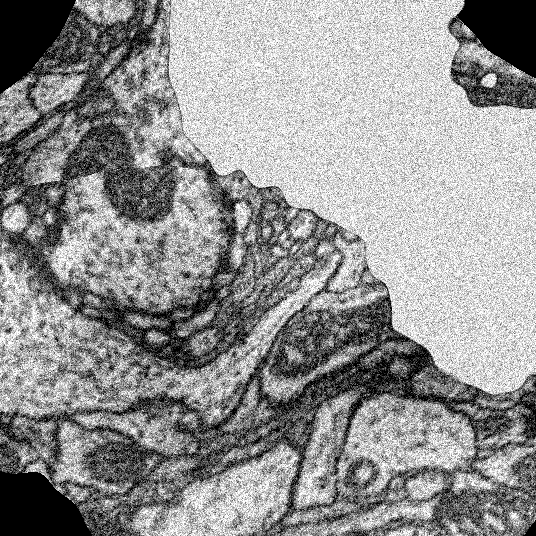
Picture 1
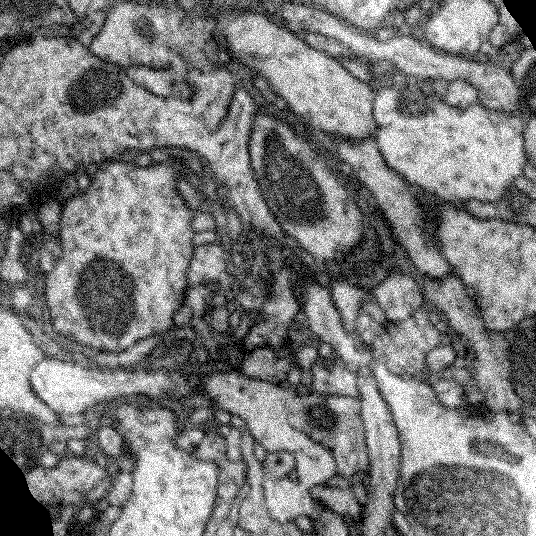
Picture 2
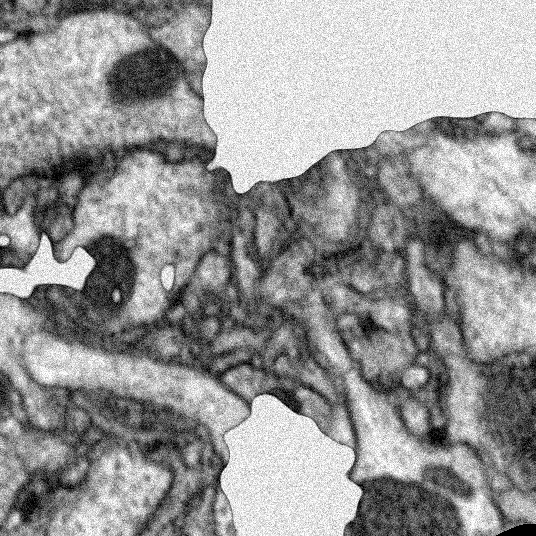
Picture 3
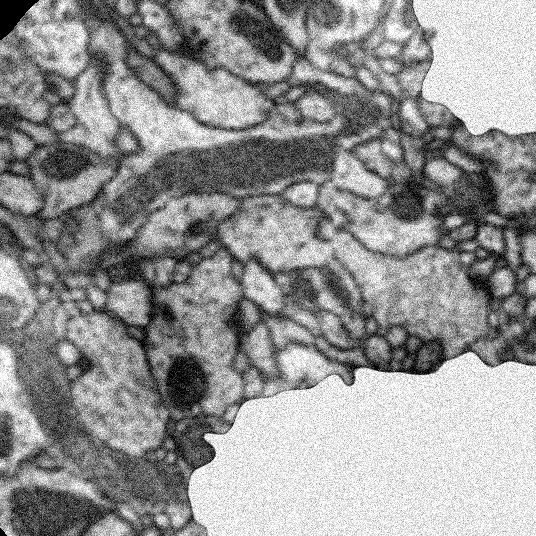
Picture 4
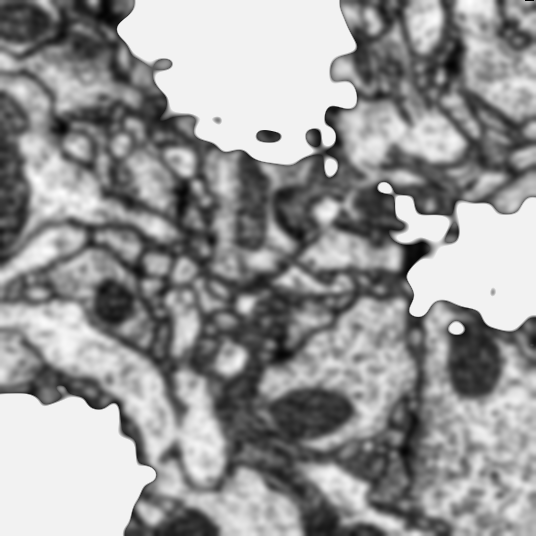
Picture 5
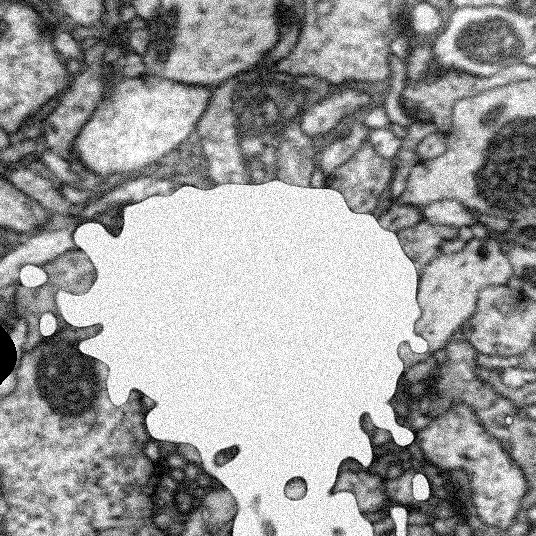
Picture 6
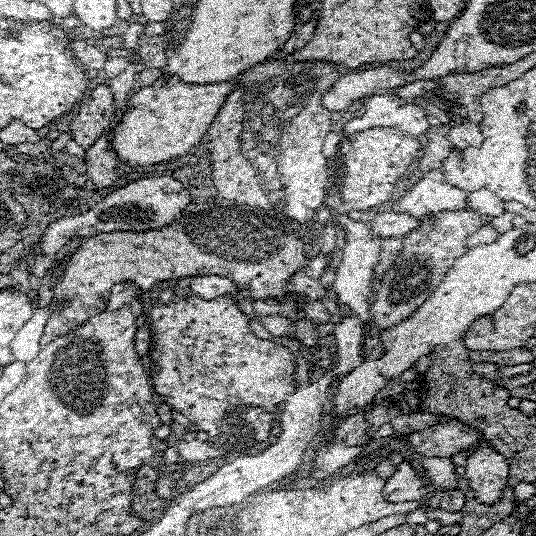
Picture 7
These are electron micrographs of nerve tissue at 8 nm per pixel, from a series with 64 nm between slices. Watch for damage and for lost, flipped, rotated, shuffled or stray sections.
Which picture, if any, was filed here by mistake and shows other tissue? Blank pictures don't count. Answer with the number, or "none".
4

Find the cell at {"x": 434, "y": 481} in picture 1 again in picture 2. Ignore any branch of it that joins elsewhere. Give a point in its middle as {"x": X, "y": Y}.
{"x": 460, "y": 95}

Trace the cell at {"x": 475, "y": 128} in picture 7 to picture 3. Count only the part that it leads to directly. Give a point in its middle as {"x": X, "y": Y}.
{"x": 415, "y": 415}

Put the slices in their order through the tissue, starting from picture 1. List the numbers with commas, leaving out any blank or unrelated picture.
1, 2, 3, 5, 6, 7

